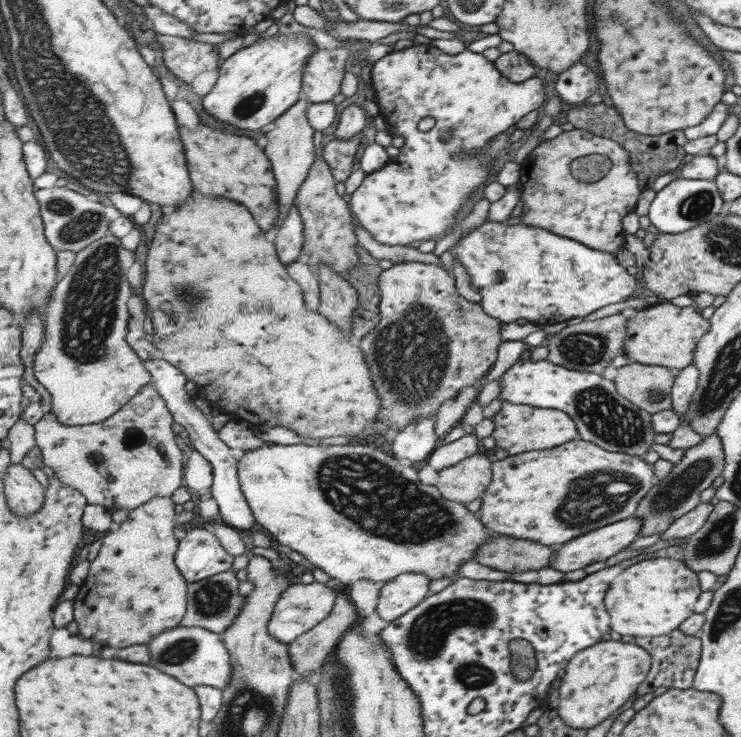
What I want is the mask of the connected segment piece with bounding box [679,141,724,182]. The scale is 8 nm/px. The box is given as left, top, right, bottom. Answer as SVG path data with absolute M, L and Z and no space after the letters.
M724 142L717 144L703 154L693 155L689 162L683 163L679 176L689 182L714 180L720 172L717 167L717 156L724 154Z

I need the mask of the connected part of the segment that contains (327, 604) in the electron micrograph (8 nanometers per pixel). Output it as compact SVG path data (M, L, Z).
M316 580L309 584L300 583L289 586L281 595L280 601L272 614L269 623L270 633L281 642L291 645L302 634L309 632L313 627L323 622L336 606L339 594L331 584L323 584Z

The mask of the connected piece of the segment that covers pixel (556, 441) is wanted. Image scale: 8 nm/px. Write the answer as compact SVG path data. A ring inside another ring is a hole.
M508 400L503 402L501 412L494 418L496 429L492 437L496 446L505 450L508 455L555 448L580 437L577 423L564 410L513 404Z

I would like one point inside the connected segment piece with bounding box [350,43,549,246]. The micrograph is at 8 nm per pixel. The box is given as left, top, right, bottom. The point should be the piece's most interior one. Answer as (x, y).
(419, 194)

